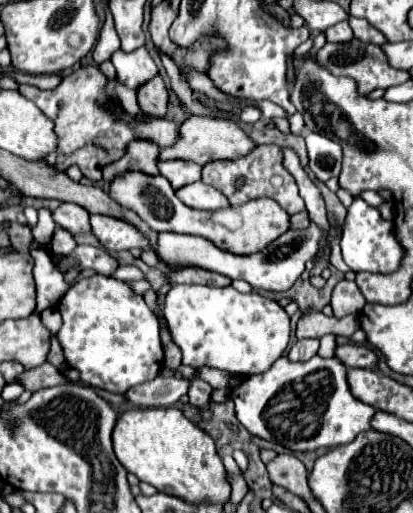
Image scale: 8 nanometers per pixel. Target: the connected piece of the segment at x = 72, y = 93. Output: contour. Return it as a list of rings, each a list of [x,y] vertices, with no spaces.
[[[86,66],[64,76],[62,82],[54,90],[20,86],[20,94],[32,100],[54,122],[58,146],[52,156],[44,158],[48,166],[54,166],[56,170],[66,172],[72,164],[76,164],[88,180],[98,182],[102,180],[102,168],[106,164],[120,160],[120,156],[124,156],[126,146],[134,136],[132,136],[132,130],[124,122],[116,120],[112,114],[108,114],[100,106],[100,104],[112,104],[104,94],[106,82],[108,80],[98,70],[98,66]]]

